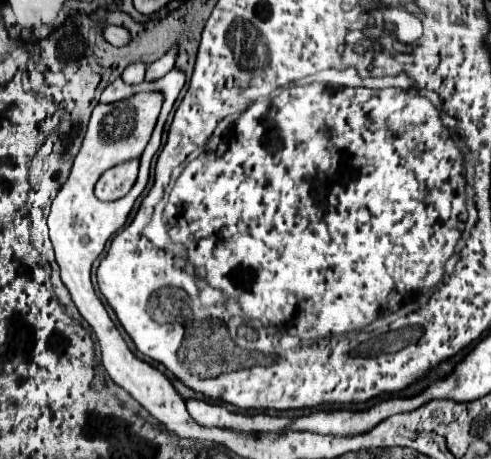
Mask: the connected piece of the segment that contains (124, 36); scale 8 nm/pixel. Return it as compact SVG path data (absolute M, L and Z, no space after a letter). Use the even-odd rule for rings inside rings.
M109 25L107 29L105 29L105 39L111 43L111 45L115 45L115 47L123 47L123 45L129 45L129 41L131 41L131 33L125 29L125 27L115 27L115 25Z

